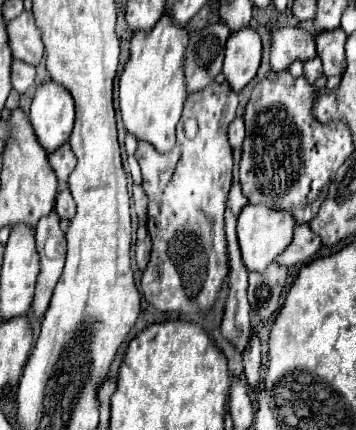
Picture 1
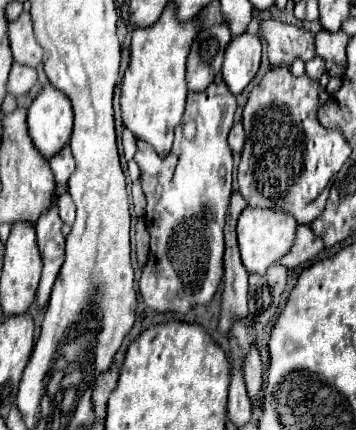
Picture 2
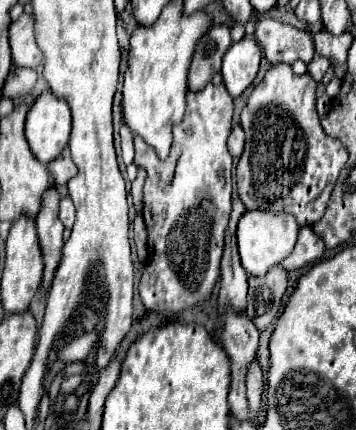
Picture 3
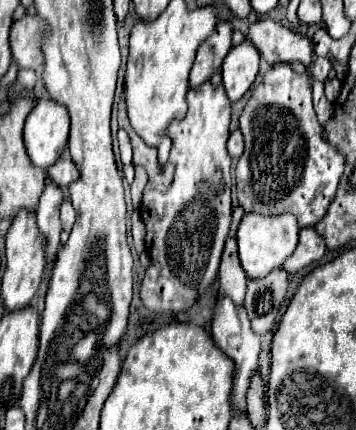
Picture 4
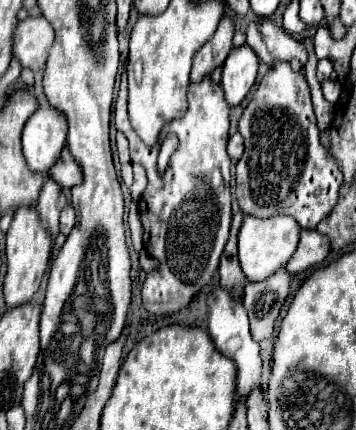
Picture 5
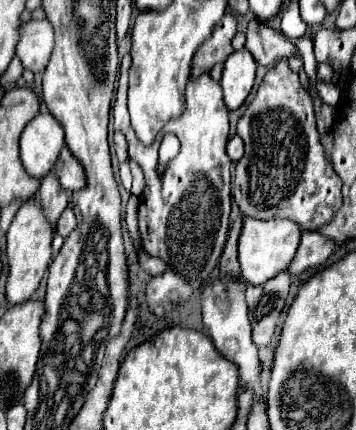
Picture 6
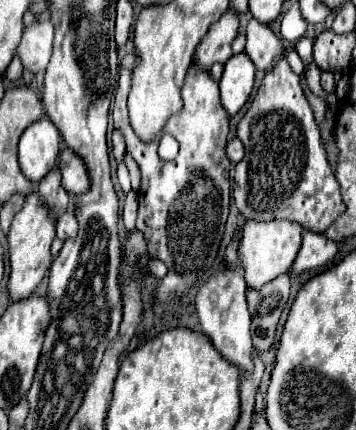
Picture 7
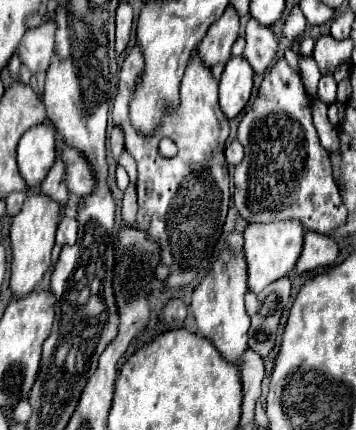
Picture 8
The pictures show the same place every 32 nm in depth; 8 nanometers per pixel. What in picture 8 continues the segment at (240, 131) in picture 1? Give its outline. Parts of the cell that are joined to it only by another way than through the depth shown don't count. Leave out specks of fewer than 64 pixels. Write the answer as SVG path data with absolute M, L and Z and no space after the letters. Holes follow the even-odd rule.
M234 140L234 142L226 148L226 160L228 160L228 164L236 166L236 164L240 164L240 162L242 162L242 158L244 158L242 144L240 144L238 140Z

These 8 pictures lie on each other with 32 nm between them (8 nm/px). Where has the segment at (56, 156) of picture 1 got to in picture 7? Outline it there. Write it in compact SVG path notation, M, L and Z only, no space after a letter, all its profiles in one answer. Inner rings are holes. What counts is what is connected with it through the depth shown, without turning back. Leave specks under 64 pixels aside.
M64 148L60 152L60 168L64 172L64 188L72 194L86 194L90 190L90 174L80 156L74 150Z

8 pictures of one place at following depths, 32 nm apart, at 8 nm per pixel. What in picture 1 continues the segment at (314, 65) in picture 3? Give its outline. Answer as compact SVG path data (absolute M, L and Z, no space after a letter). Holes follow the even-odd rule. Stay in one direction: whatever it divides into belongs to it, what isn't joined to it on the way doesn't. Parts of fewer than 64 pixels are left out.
M318 56L304 62L304 76L308 82L316 82L322 76L322 60Z

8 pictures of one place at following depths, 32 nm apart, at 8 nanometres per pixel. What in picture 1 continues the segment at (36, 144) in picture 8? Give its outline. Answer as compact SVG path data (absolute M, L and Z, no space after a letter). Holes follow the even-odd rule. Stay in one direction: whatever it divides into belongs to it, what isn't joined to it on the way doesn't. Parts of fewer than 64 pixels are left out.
M52 80L40 84L30 106L30 124L46 154L66 144L74 124L74 104L68 92Z

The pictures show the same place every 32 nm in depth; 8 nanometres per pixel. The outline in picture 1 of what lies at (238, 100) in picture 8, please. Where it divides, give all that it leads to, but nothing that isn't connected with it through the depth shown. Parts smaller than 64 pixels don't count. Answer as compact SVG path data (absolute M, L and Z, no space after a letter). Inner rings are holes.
M244 28L228 38L222 74L234 92L240 92L258 72L262 44L258 32Z

